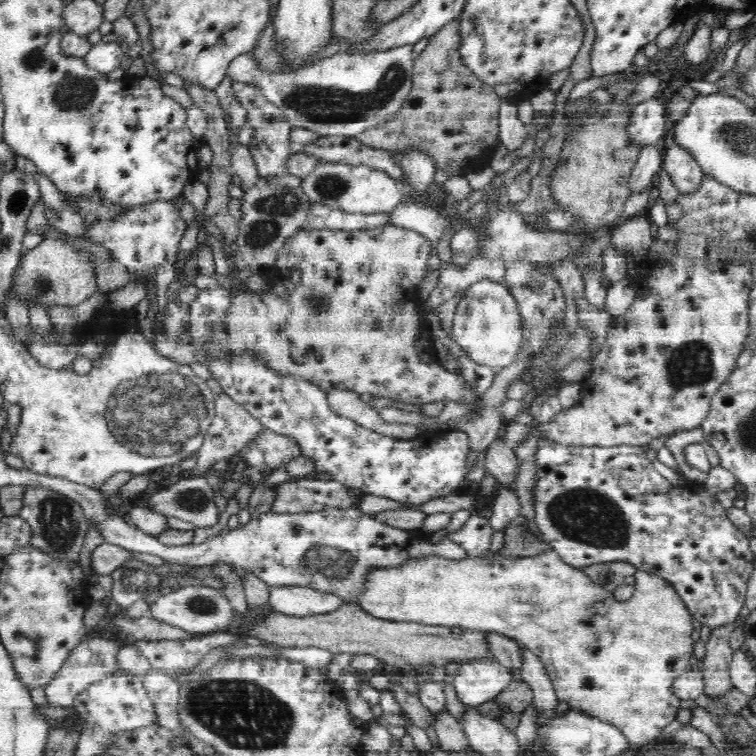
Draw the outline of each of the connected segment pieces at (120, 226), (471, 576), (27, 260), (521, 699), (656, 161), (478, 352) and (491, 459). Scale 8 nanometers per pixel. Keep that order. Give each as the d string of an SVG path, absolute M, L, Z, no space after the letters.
M174 200L154 201L150 205L128 207L128 212L122 214L116 222L96 222L86 236L108 250L111 260L123 264L132 274L152 276L160 264L175 262L179 241L186 228L186 221L176 209Z
M550 548L541 554L528 558L509 558L502 554L490 554L486 559L473 558L467 555L463 560L451 560L442 558L439 555L414 556L414 558L404 562L398 567L372 568L363 579L363 589L352 599L344 599L336 595L334 591L320 591L311 586L270 586L270 608L274 611L284 612L293 617L312 617L319 614L331 613L344 606L344 604L356 604L369 616L381 618L384 621L394 622L416 622L418 625L446 626L448 628L467 629L470 631L484 631L486 633L498 633L514 640L518 645L531 650L546 667L548 676L551 678L552 686L555 687L556 694L560 702L566 702L569 708L583 711L584 714L595 715L596 718L603 719L617 726L632 746L638 747L643 744L657 740L662 734L665 726L672 720L676 720L676 714L680 710L680 700L672 694L671 688L675 678L678 678L686 669L690 668L688 661L694 656L692 641L692 615L675 588L667 581L657 575L647 574L643 571L635 573L634 594L624 602L618 602L613 593L605 591L601 586L595 585L582 569L569 566L562 558Z
M58 237L43 238L35 248L25 250L24 258L22 258L22 266L18 272L18 280L14 278L14 288L16 288L16 298L36 298L38 304L42 304L44 308L48 304L68 304L68 306L76 306L80 302L84 302L86 298L90 298L96 292L97 282L94 275L94 261L90 257L90 253L86 250L79 250L76 246L66 240Z
M514 677L502 692L494 696L491 701L502 703L502 707L506 707L506 711L508 711L508 714L504 714L504 718L500 720L502 724L513 730L517 722L513 719L517 718L518 713L519 716L522 716L526 706L531 703L532 695L530 686L520 678Z
M646 146L642 152L640 152L638 161L634 166L630 174L630 191L633 194L638 194L644 188L652 188L651 182L656 178L656 173L659 172L664 164L662 160L662 152L660 148L656 146Z
M477 280L471 285L468 290L464 290L464 296L456 306L451 336L469 360L496 370L502 369L518 360L524 341L518 303L512 297L511 287L503 280Z
M498 434L487 446L484 466L486 474L498 478L500 485L504 487L509 488L508 484L518 475L518 458L502 434Z

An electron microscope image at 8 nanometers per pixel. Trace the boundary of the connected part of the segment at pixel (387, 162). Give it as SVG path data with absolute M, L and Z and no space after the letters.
M342 135L325 136L310 145L293 144L292 151L298 154L316 156L326 163L342 162L349 165L364 164L376 170L383 170L402 182L402 165L398 157L381 150L366 149L358 139Z

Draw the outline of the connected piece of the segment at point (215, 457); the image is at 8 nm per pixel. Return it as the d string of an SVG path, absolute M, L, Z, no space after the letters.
M220 393L215 396L215 416L209 428L206 430L203 443L197 453L197 463L192 469L185 472L175 470L178 473L178 478L196 477L202 475L209 467L219 460L230 459L233 454L248 446L254 438L260 435L265 426L260 424L250 413L242 406L236 404L227 394Z

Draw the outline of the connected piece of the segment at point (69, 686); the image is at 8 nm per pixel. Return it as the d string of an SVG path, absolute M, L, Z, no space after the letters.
M92 633L84 641L78 643L66 658L66 662L54 678L44 687L47 702L52 706L73 707L78 695L90 688L94 683L104 677L112 676L116 671L122 671L116 664L116 653L119 646L109 639L104 639Z

